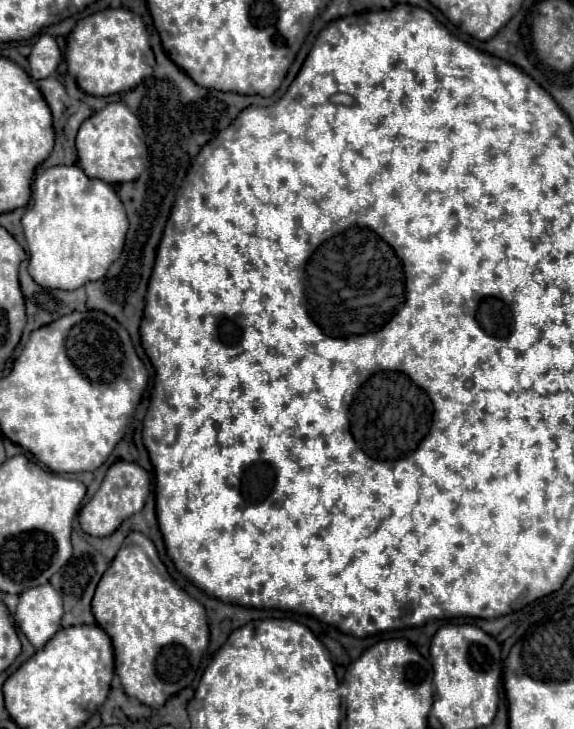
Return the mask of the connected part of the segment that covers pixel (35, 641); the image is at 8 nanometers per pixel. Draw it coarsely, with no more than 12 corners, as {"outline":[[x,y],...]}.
{"outline":[[49,583],[21,593],[15,623],[35,649],[61,629]]}

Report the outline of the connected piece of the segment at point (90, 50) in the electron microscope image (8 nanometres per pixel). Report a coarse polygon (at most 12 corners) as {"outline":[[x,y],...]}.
{"outline":[[129,9],[79,19],[69,75],[97,97],[151,75],[143,19]]}

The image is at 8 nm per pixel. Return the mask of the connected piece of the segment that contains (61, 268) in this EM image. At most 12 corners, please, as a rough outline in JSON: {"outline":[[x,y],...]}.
{"outline":[[77,165],[33,183],[29,275],[101,279],[129,229],[113,185]]}

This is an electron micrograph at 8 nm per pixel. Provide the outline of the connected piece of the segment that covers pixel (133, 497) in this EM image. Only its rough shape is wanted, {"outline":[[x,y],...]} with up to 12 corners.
{"outline":[[115,461],[79,511],[81,529],[107,537],[139,513],[149,475]]}

